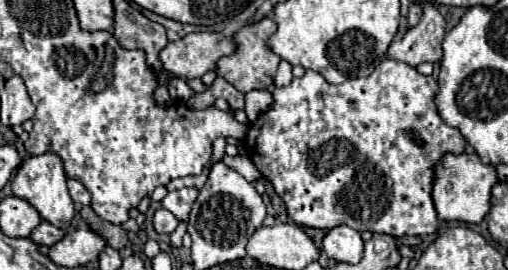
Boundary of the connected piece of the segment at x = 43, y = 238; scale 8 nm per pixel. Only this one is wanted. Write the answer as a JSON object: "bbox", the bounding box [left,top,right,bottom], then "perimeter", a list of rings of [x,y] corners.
{"bbox":[29,221,65,247],"perimeter":[[[41,221],[41,223],[31,231],[29,239],[31,239],[33,243],[37,243],[37,245],[47,245],[47,247],[49,247],[49,245],[57,243],[63,235],[65,235],[65,231],[53,227],[53,225],[47,223],[47,221]]]}

